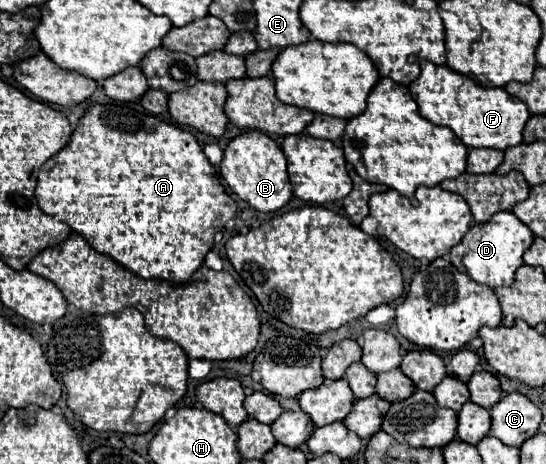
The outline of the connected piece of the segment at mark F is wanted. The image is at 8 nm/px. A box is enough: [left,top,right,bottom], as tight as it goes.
[409,64,529,150]

